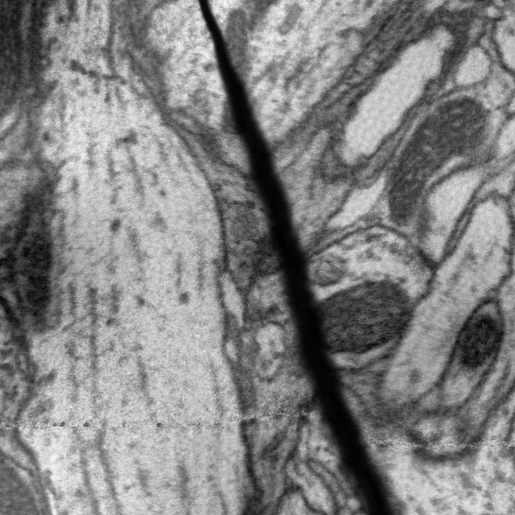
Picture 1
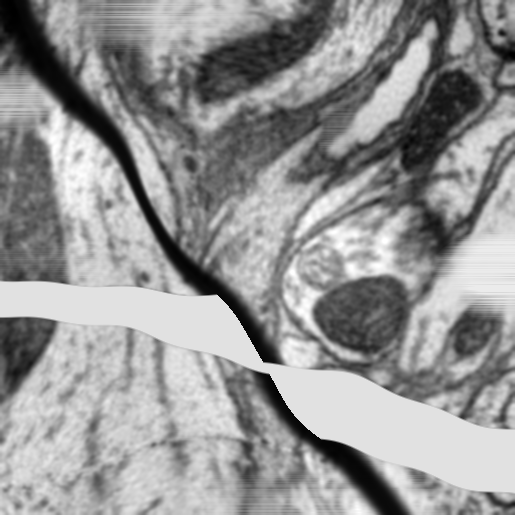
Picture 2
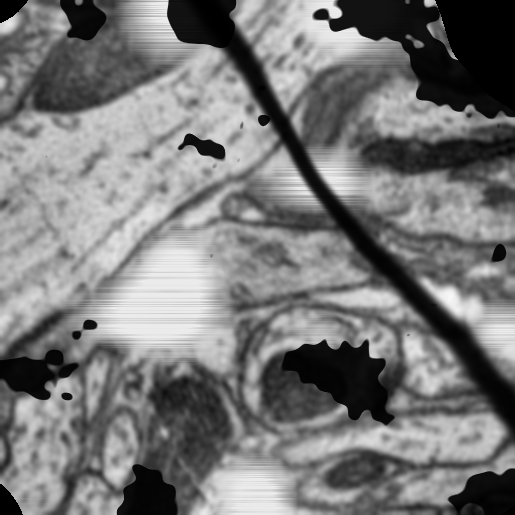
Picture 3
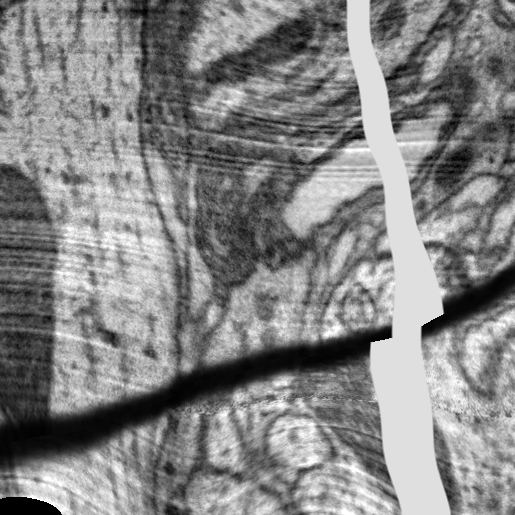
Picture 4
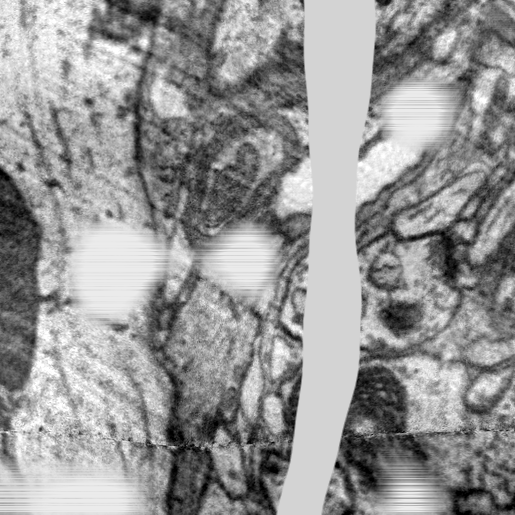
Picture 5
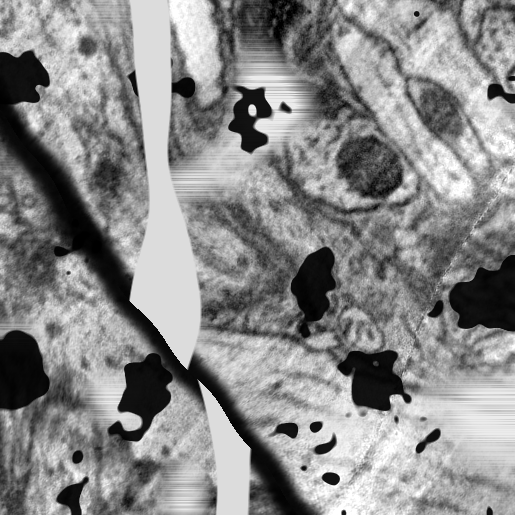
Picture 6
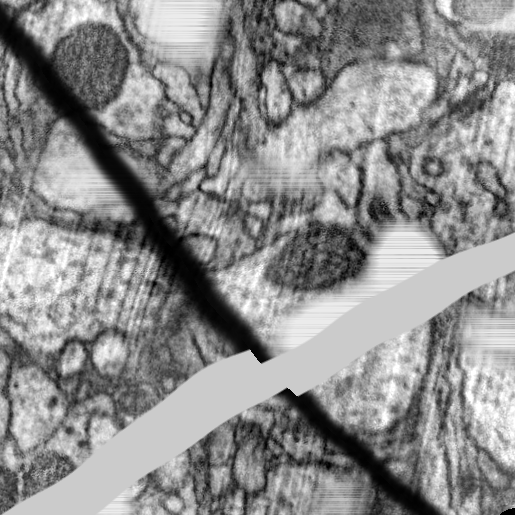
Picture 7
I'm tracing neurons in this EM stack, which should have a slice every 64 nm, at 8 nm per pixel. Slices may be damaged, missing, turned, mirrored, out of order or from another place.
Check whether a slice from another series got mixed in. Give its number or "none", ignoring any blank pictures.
7

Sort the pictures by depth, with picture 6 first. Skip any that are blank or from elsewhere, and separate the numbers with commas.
6, 1, 2, 3, 4, 5

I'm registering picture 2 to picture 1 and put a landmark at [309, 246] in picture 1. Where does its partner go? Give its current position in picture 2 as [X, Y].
[298, 235]

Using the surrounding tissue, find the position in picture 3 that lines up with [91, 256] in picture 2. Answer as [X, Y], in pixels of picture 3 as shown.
[140, 108]

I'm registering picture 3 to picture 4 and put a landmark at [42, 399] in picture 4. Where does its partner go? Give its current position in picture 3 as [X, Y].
[58, 110]

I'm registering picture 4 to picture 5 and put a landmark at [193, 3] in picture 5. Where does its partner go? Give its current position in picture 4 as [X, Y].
[179, 16]

